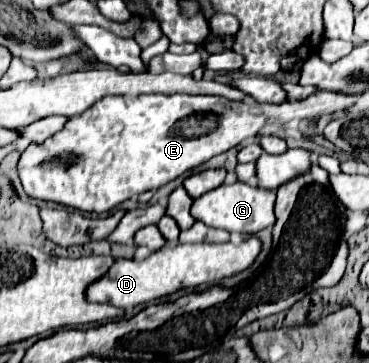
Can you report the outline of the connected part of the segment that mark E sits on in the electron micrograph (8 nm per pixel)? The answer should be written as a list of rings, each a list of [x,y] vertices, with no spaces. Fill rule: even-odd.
[[[145,94],[105,96],[43,144],[29,144],[19,160],[19,178],[31,198],[51,200],[81,212],[103,214],[121,202],[165,186],[209,158],[239,146],[269,124],[293,124],[303,118],[333,114],[353,104],[345,94],[311,94],[299,102],[259,106],[221,96]]]

